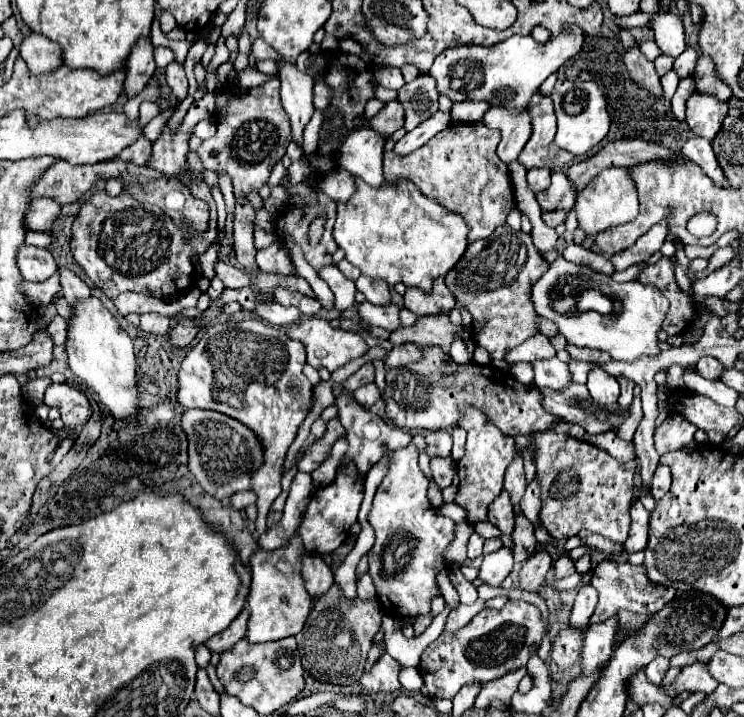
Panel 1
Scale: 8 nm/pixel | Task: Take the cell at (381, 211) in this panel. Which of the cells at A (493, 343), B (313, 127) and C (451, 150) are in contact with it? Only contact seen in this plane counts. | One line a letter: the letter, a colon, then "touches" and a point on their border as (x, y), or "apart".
A: touches (457, 260)
B: apart
C: touches (436, 202)

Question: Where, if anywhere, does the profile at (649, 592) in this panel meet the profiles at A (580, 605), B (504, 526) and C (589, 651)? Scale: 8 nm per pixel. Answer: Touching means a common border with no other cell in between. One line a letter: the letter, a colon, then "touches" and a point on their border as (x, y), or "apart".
A: touches (596, 603)
B: apart
C: touches (604, 621)

